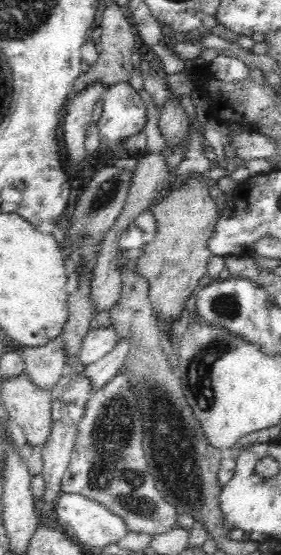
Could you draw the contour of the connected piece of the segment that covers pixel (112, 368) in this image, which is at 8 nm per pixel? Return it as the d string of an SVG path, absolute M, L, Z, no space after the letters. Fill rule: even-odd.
M125 340L116 342L116 346L108 351L104 358L83 367L84 376L89 384L90 397L92 394L96 394L102 386L106 386L106 383L110 382L120 372L128 350L130 350L128 342Z

